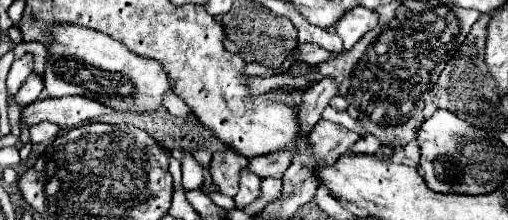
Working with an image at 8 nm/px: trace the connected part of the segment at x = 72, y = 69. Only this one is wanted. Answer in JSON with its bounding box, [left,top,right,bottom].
[44,25,172,113]

